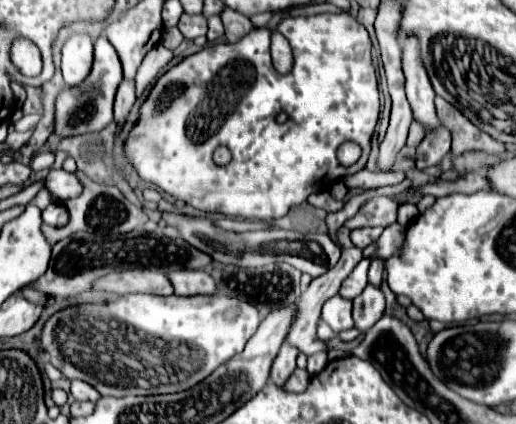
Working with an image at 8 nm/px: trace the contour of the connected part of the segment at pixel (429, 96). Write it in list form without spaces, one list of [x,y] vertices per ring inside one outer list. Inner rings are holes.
[[[405,35],[403,37],[403,75],[405,75],[405,89],[407,99],[413,109],[413,117],[421,121],[429,131],[439,125],[439,119],[435,115],[435,91],[431,87],[431,81],[427,77],[421,53],[419,53],[419,37],[417,35]]]

